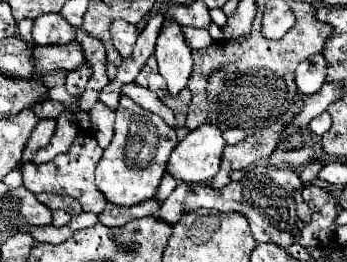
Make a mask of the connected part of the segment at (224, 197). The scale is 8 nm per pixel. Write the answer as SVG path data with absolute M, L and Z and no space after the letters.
M253 166L245 172L245 176L237 182L229 182L221 190L211 184L189 184L189 192L183 202L183 212L193 212L197 208L219 210L219 212L241 212L251 226L253 238L257 242L269 242L279 246L293 246L299 240L301 224L311 216L309 206L301 198L303 182L289 168L269 168L269 166Z

